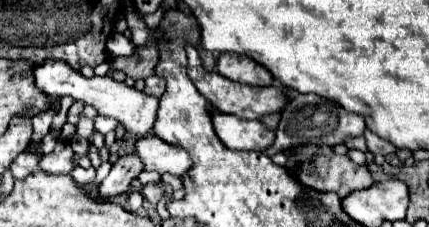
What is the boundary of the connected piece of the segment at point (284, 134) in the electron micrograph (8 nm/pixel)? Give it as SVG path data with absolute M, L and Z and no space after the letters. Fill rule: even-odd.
M296 94L290 104L284 108L282 112L282 120L276 132L276 142L270 146L270 156L274 156L276 152L282 152L286 148L292 146L300 146L300 144L342 144L350 138L362 136L366 130L364 118L358 114L350 114L346 112L338 102L334 100L326 100L314 94Z

